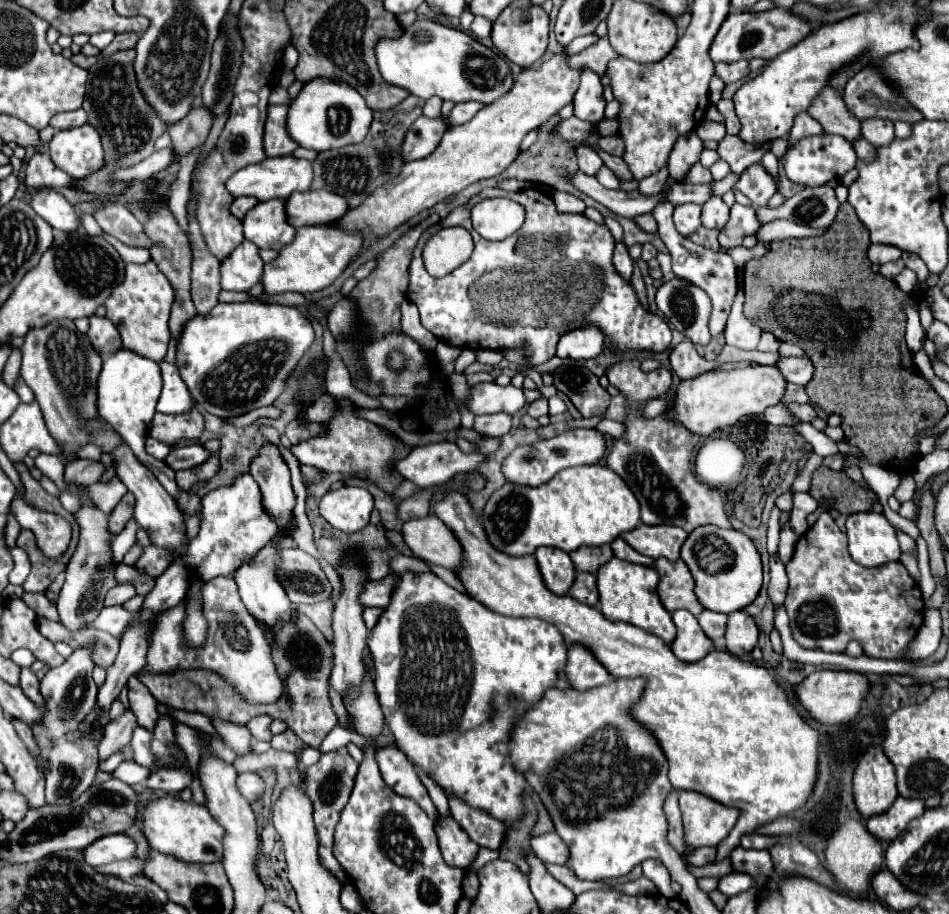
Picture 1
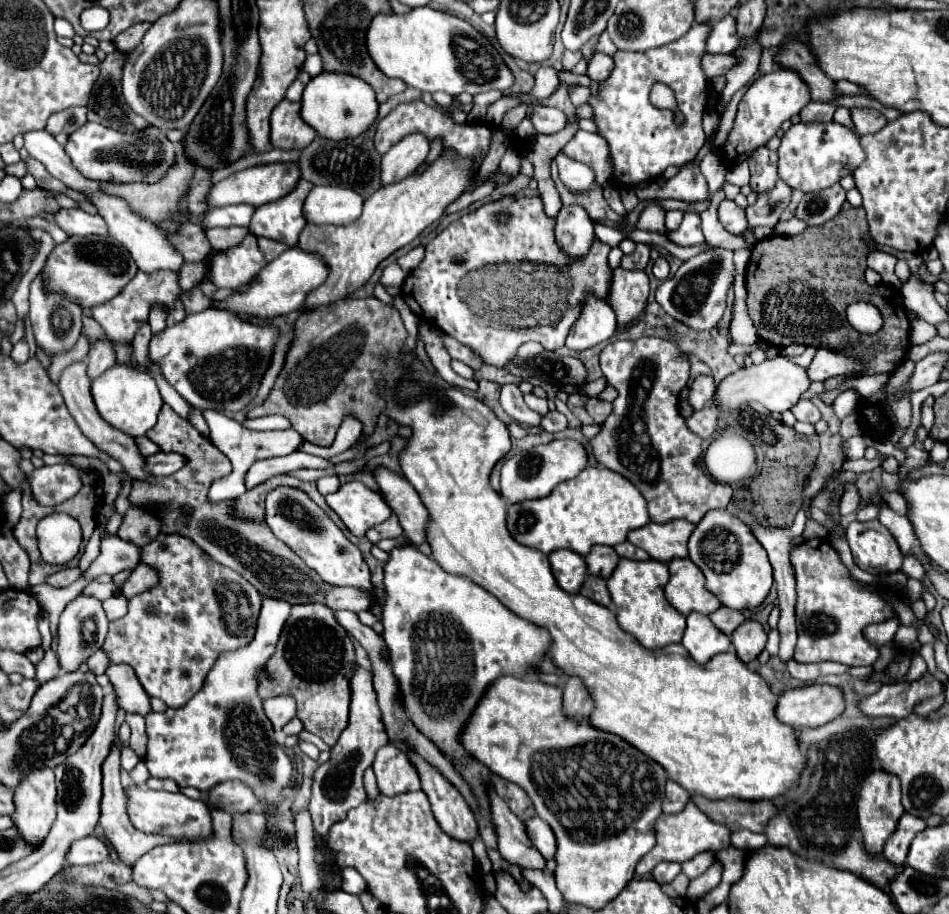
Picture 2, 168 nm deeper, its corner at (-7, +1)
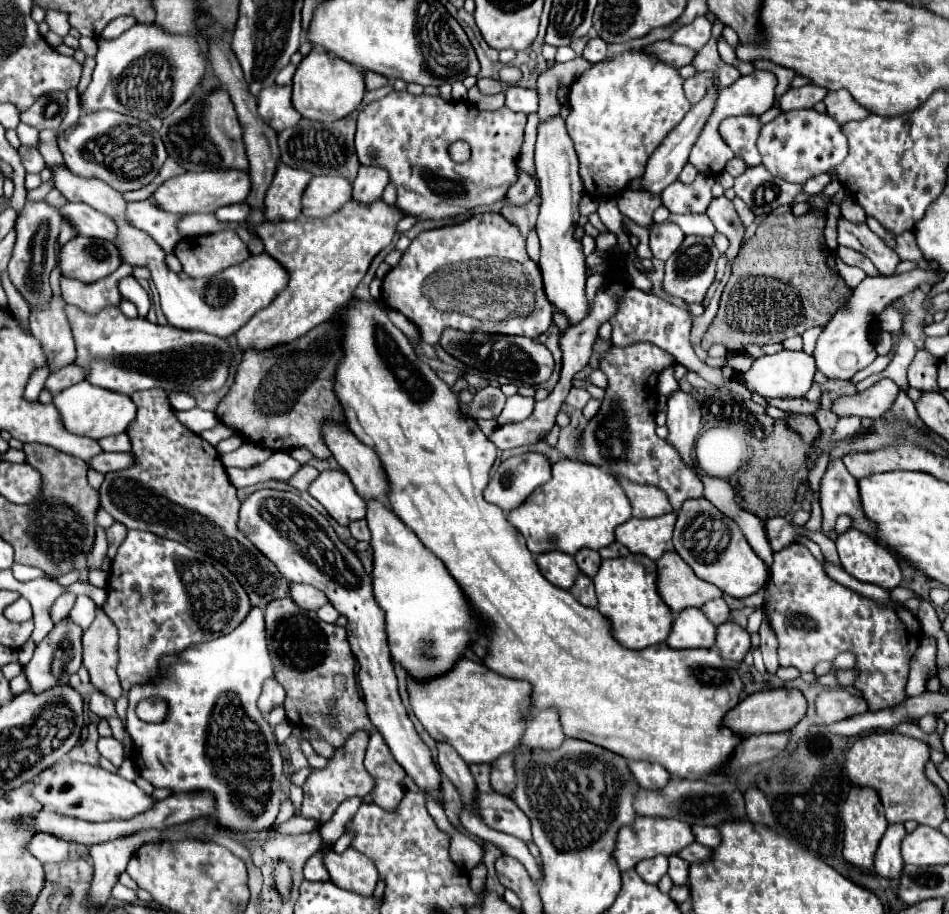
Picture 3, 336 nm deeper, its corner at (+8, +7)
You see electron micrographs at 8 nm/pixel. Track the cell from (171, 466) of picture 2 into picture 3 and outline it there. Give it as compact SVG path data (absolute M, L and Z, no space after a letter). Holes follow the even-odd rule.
M100 453L90 463L90 467L94 467L96 471L102 471L102 473L128 469L132 465L136 465L136 457L132 453Z

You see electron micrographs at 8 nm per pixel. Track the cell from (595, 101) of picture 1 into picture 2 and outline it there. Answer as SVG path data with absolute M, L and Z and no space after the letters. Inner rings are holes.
M595 53L593 59L589 61L587 75L589 75L589 79L593 79L593 81L599 83L599 81L603 81L603 79L609 77L611 69L613 69L613 57L609 57L605 53Z

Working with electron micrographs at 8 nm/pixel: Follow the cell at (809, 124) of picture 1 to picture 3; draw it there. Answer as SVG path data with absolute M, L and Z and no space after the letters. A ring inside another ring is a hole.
M808 85L800 89L790 89L778 99L778 105L782 111L792 111L792 109L812 109L818 101L824 101L828 95L828 89L818 87L818 85Z

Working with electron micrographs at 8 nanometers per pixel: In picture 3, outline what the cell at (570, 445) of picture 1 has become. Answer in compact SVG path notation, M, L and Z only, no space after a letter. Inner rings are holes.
M524 453L504 459L484 489L484 499L502 511L518 507L536 487L552 477L552 463L542 453Z

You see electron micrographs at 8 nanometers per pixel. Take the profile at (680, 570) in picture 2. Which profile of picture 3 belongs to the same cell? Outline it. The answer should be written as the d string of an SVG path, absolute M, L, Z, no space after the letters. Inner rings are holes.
M666 551L656 565L658 595L672 609L672 613L678 613L686 607L702 607L706 601L722 597L718 587L698 579L690 565L684 563L676 551Z

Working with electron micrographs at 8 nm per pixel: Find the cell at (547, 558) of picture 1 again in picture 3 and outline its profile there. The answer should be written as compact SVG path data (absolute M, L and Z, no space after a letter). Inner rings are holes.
M548 551L540 553L536 557L536 563L540 567L540 573L556 587L560 589L570 589L576 575L578 567L572 555L564 555L562 551Z

